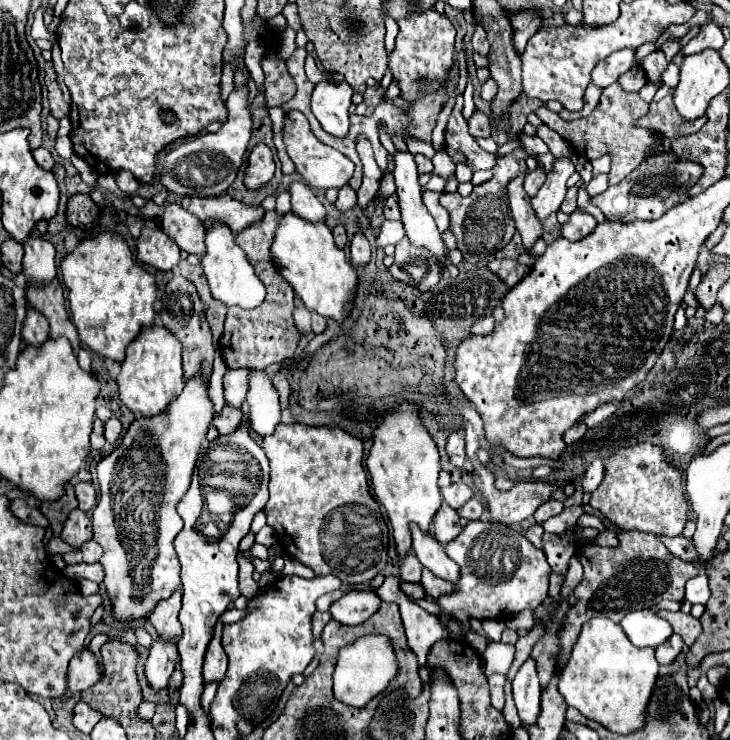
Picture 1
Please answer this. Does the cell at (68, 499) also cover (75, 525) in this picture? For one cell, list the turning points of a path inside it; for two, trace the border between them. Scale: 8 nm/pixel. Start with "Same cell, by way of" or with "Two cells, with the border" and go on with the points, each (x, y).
Two cells, with the border (59, 537), (61, 531), (64, 529), (64, 524), (66, 523), (68, 516), (74, 510), (78, 509)

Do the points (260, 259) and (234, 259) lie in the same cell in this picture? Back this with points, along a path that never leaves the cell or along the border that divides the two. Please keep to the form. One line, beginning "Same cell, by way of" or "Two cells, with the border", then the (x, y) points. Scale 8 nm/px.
Two cells, with the border (229, 307), (251, 310), (262, 304), (266, 297), (265, 286), (255, 275), (254, 267), (248, 262), (244, 251), (236, 244), (235, 235)

